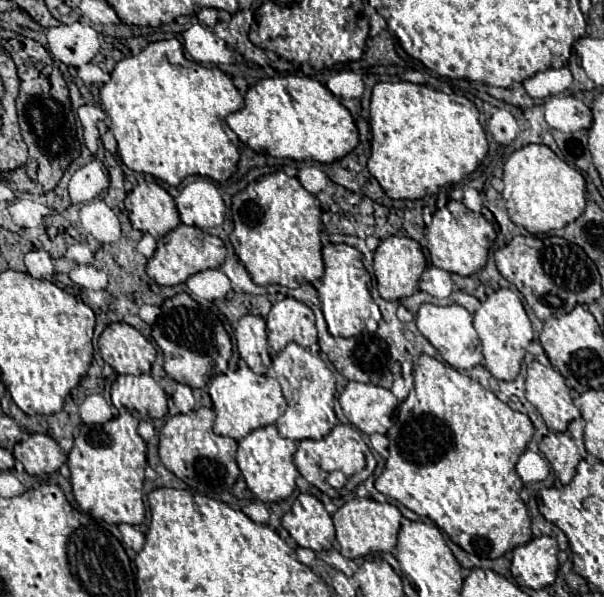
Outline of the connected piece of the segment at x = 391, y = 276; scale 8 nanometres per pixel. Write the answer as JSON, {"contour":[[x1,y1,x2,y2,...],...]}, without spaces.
{"contour":[[389,236,381,240,379,248,375,250,375,260,373,260,379,294,385,300,401,300,401,298,413,296,419,290,419,278,425,266,427,266,427,260,417,240,407,238,407,236]]}

